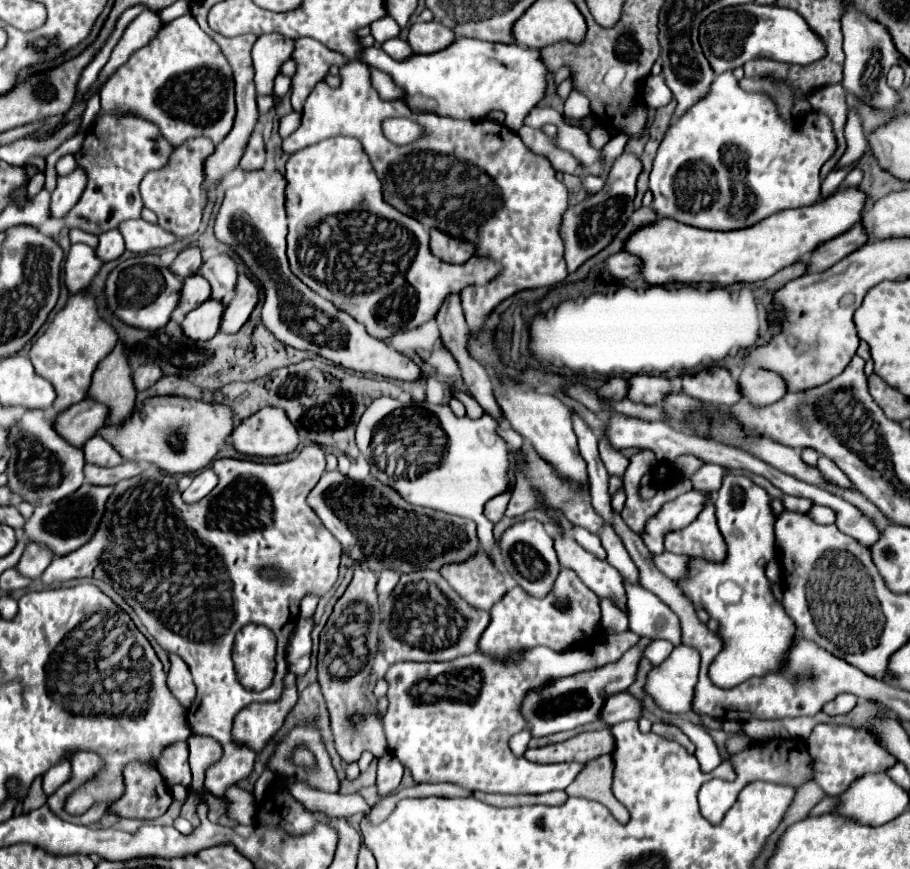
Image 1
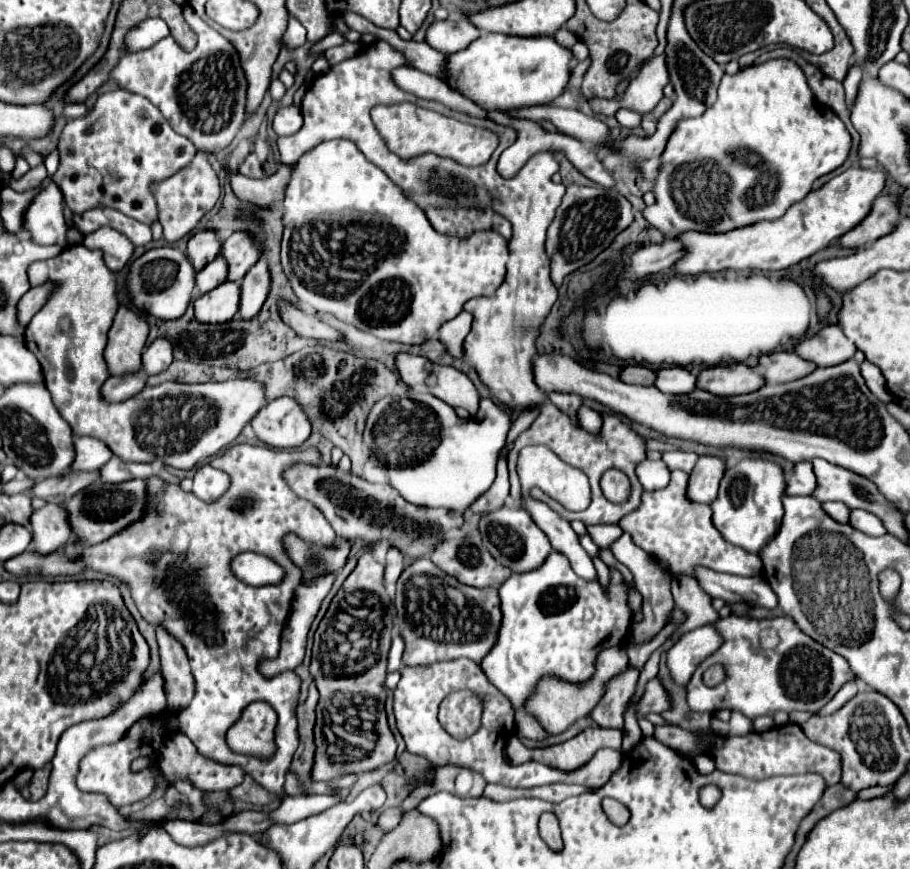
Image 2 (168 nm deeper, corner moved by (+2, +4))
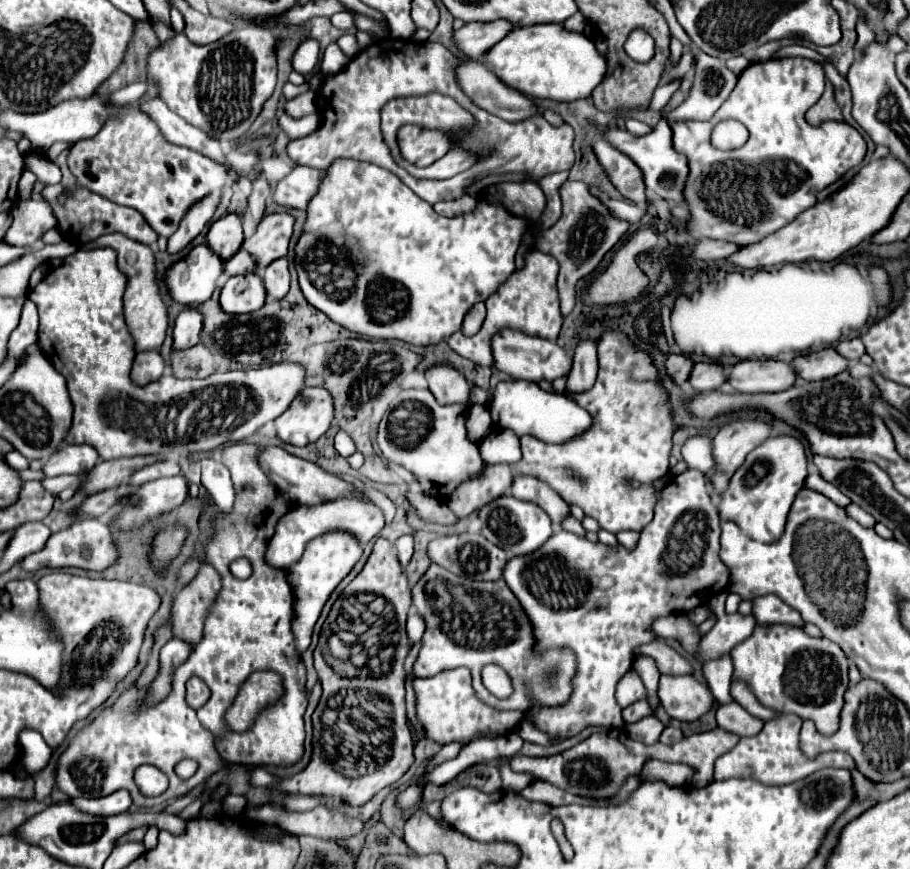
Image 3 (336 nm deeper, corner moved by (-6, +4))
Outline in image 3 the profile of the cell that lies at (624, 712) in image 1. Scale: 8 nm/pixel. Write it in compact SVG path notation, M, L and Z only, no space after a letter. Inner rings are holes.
M662 676L662 706L668 716L684 722L694 722L706 714L712 704L712 692L694 676Z

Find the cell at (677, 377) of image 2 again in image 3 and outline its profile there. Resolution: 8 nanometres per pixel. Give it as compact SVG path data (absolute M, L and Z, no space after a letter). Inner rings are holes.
M698 362L698 364L694 364L688 382L698 392L716 390L726 382L724 368L720 364L716 364L716 362Z

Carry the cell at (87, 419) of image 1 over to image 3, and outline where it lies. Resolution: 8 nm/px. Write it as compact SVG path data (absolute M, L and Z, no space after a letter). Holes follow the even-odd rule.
M156 350L140 352L134 358L130 378L134 380L134 384L146 386L146 384L150 384L154 380L160 380L162 372L164 372L164 360L162 360L160 352L156 352Z

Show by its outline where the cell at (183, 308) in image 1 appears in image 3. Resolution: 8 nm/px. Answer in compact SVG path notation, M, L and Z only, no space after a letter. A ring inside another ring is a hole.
M238 250L230 260L224 262L226 276L238 276L238 274L250 274L250 272L254 272L254 258L246 250Z

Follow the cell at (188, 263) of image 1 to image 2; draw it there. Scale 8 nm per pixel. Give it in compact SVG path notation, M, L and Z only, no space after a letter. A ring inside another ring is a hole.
M214 230L196 232L188 240L188 256L190 256L196 272L200 272L206 264L210 264L220 254L220 250L222 250L222 242Z

